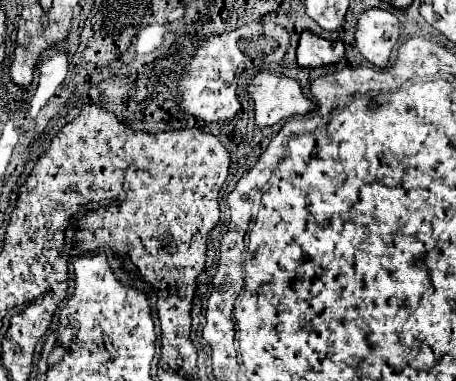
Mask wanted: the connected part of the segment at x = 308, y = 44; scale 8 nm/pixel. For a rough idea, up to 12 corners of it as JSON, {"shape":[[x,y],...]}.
{"shape":[[303,31],[297,47],[301,67],[323,67],[345,55],[341,41]]}

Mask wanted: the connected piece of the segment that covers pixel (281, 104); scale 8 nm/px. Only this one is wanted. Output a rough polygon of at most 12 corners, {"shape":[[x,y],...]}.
{"shape":[[267,71],[247,85],[255,123],[307,115],[315,103],[295,79]]}

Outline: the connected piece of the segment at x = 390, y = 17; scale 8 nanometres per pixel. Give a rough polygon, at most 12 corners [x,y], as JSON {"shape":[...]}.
{"shape":[[369,9],[355,43],[369,63],[387,67],[399,21]]}

